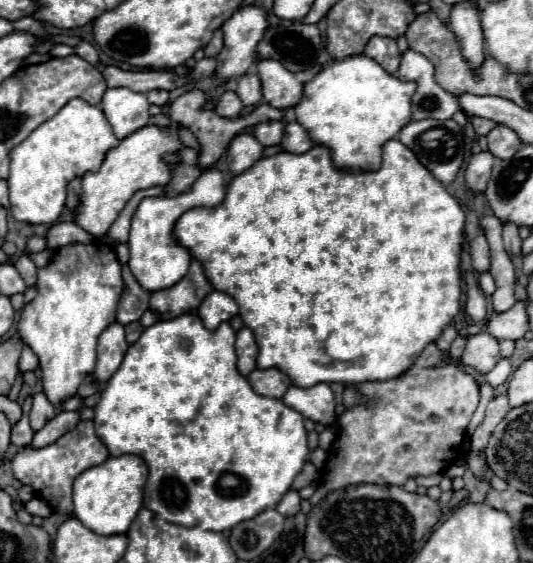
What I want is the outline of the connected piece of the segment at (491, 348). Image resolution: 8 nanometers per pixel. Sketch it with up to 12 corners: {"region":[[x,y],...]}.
{"region":[[490,334],[470,336],[460,362],[490,372],[502,356]]}

